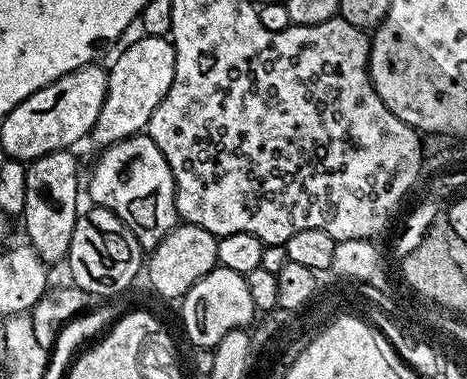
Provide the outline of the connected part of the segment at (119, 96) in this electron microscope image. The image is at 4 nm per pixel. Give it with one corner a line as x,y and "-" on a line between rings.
142,35
131,47
124,48
114,68
109,68
108,93
100,109
100,117
96,117
96,125
89,133
89,142
94,142
98,149
105,149
113,143
145,132
149,128
152,113
156,113
168,89
172,89
175,73
176,53
169,38

